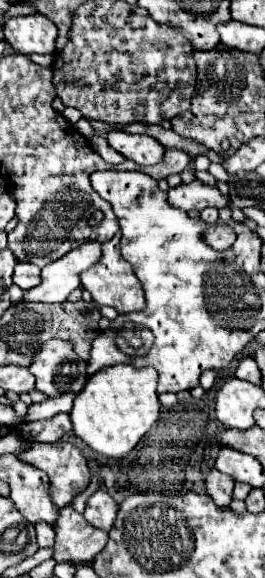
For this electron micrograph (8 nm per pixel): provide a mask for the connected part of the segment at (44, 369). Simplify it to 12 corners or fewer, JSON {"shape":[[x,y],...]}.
{"shape":[[46,341],[30,373],[46,397],[80,393],[86,363],[70,341]]}

